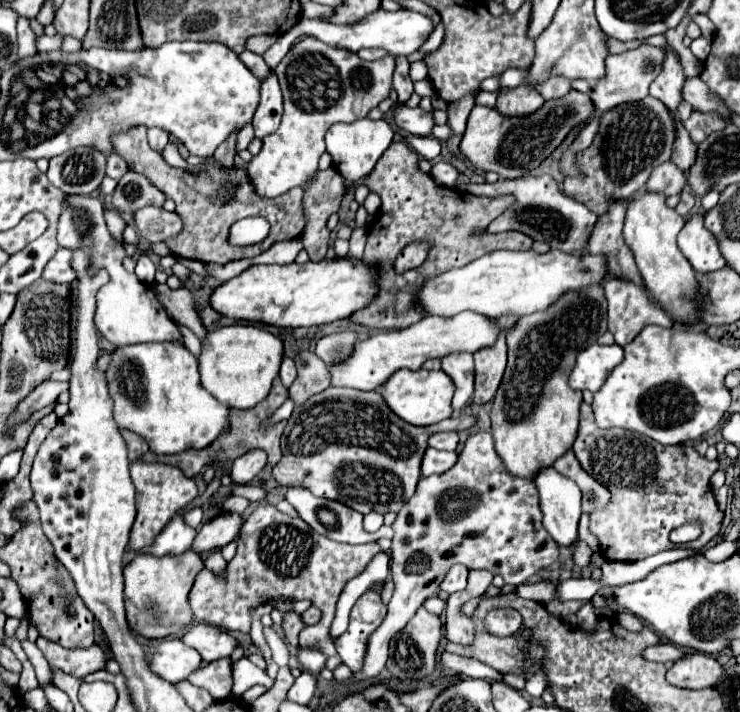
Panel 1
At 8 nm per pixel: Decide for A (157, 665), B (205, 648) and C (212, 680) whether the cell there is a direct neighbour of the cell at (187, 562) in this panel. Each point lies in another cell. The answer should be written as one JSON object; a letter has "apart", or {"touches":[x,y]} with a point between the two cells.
{"A":{"touches":[168,637]},"B":{"touches":[186,628]},"C":"apart"}

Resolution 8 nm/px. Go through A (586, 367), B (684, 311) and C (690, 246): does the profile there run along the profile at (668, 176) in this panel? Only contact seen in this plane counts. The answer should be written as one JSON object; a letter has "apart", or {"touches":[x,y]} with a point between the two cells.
{"A":"apart","B":{"touches":[655,191]},"C":"apart"}

